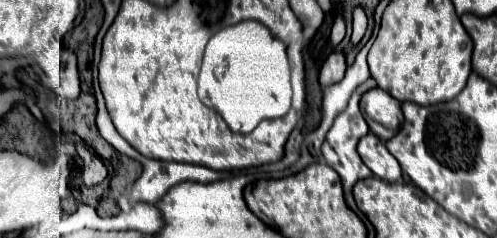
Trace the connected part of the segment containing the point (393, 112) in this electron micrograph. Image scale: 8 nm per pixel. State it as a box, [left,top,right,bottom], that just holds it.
[361,87,403,141]

